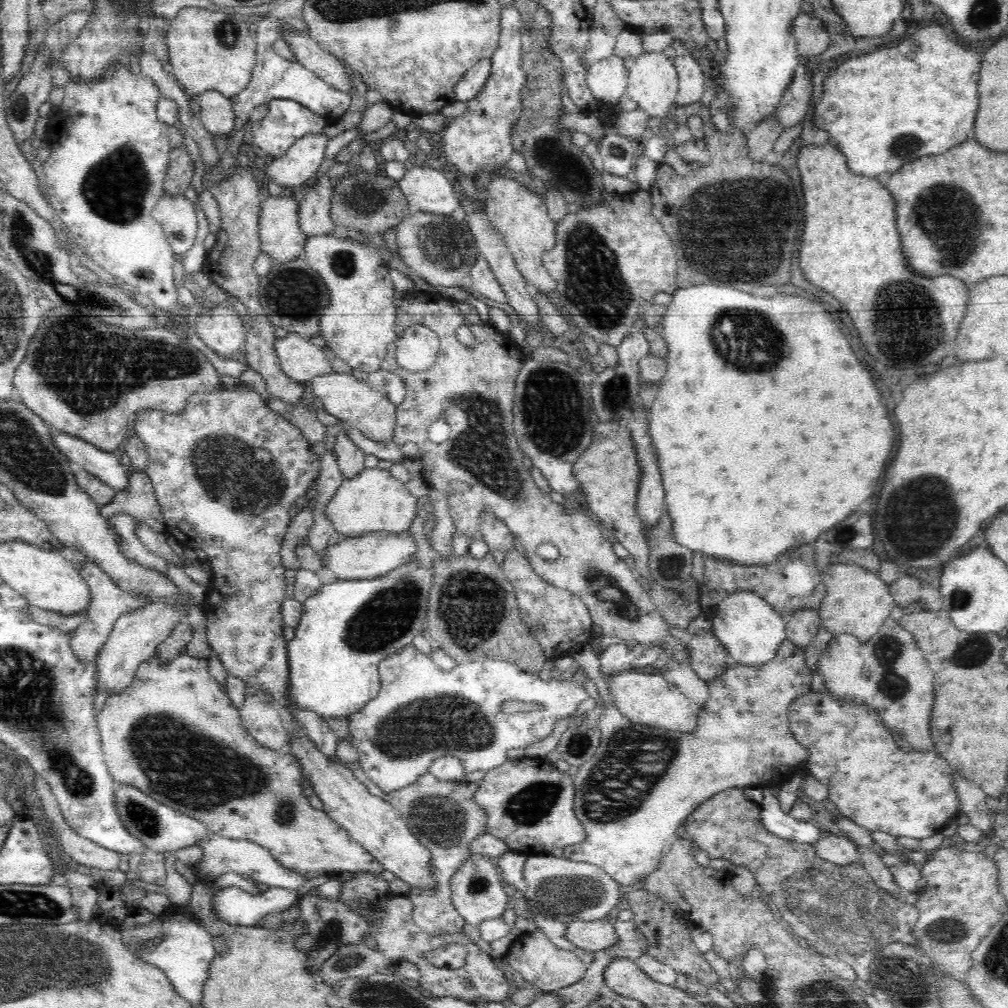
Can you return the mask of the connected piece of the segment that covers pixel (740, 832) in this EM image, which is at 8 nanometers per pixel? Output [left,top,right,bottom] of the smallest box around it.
[684,787,918,988]

